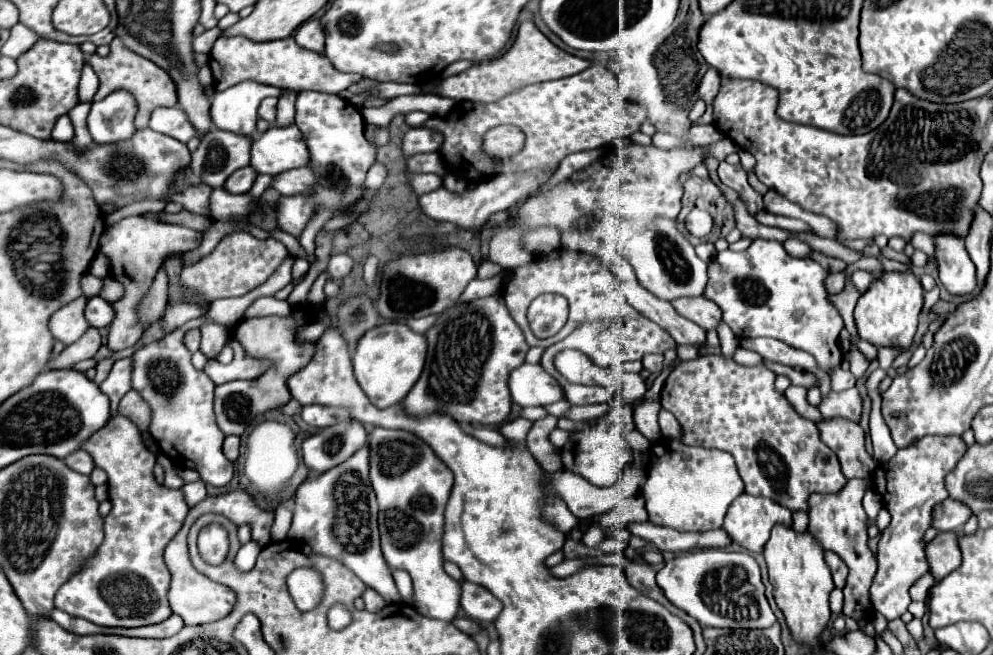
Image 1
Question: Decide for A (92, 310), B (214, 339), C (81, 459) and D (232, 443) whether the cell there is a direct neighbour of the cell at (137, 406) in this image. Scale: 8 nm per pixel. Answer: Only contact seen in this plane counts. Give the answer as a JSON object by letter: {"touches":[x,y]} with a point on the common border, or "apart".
{"A":"apart","B":"apart","C":"apart","D":"apart"}

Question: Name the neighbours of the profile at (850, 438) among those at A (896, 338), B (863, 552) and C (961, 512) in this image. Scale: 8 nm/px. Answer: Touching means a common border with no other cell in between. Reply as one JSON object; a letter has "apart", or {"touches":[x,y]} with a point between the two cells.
{"A":"apart","B":{"touches":[859,477]},"C":"apart"}

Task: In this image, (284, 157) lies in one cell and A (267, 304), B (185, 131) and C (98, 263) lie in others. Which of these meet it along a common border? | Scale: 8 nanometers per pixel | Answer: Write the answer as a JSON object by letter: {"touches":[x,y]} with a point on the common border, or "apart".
{"A":"apart","B":"apart","C":"apart"}

